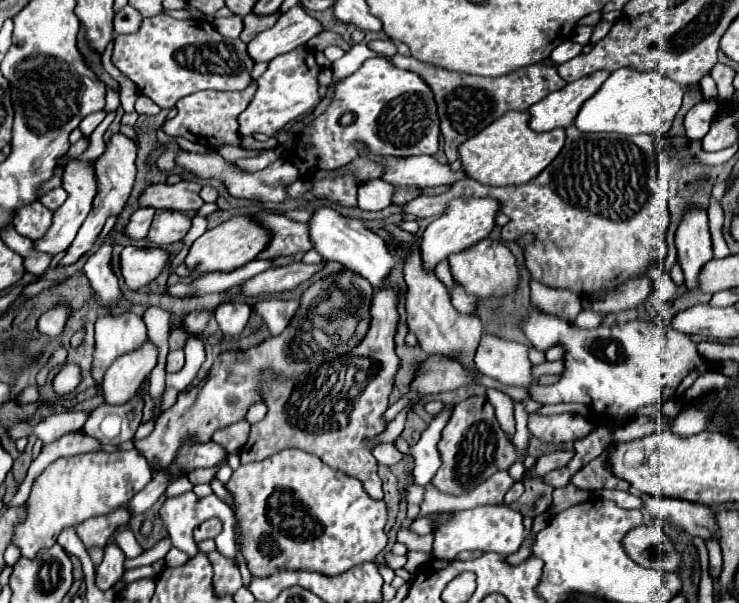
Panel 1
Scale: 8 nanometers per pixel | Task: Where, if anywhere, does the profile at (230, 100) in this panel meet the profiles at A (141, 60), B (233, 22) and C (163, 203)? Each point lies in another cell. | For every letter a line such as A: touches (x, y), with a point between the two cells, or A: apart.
A: touches (213, 89)
B: apart
C: apart

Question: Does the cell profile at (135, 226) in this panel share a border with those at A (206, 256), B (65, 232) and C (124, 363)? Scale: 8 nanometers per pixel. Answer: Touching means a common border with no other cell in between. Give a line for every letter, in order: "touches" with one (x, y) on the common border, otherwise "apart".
A: apart
B: apart
C: apart

